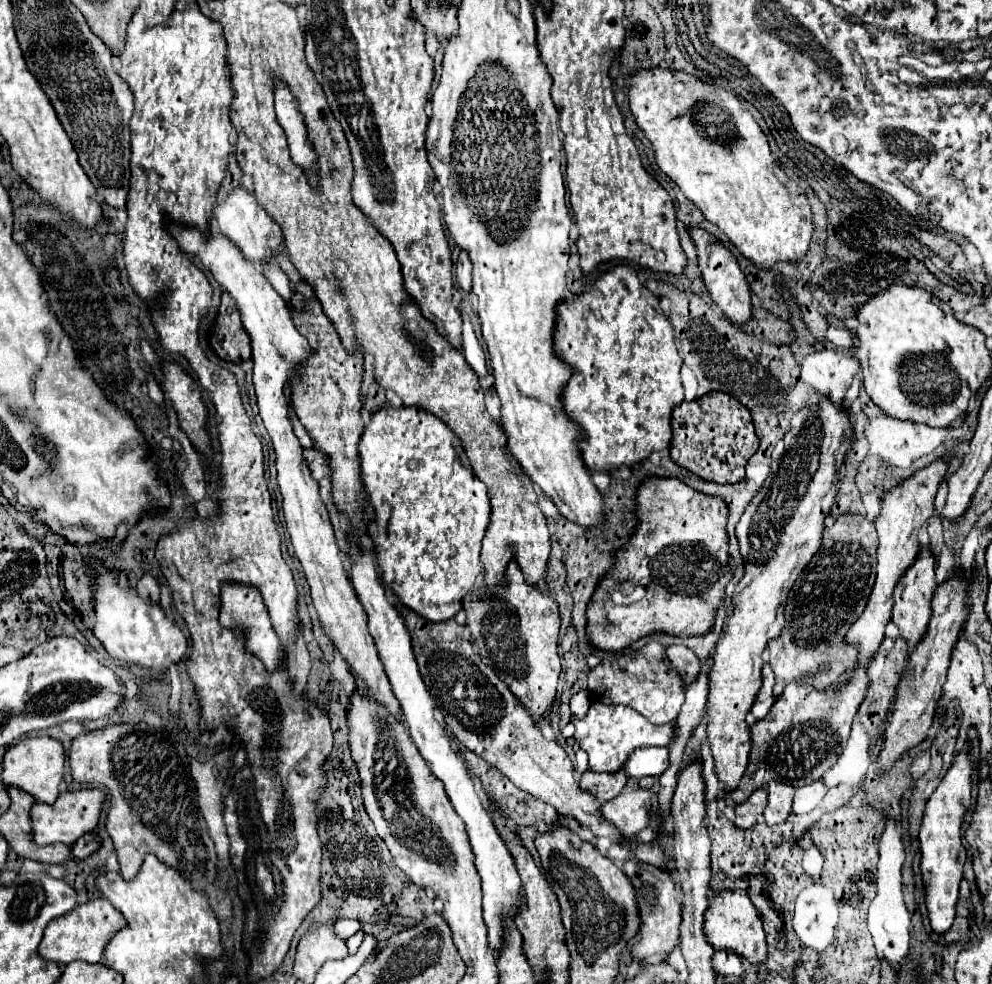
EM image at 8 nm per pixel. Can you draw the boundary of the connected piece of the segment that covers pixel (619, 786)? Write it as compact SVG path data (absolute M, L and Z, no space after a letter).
M587 770L587 772L583 772L579 786L583 790L589 790L591 794L595 794L601 802L609 802L623 790L627 780L629 778L627 778L625 770L619 770L619 774L595 774L595 772Z

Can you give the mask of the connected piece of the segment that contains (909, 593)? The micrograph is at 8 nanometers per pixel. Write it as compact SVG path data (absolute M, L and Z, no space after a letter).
M921 548L919 558L903 574L903 578L899 580L899 584L895 586L895 592L893 592L893 600L895 600L893 622L899 628L899 636L911 646L917 646L919 638L923 636L923 630L927 628L927 622L929 622L929 616L931 616L931 598L933 598L935 588L937 588L937 582L935 582L935 558L933 558L931 550Z

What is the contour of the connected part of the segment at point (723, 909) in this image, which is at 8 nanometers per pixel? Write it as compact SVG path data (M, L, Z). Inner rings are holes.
M721 890L711 892L709 908L705 910L705 936L707 942L715 950L731 950L745 960L759 964L767 958L767 942L763 932L763 922L755 910L755 906L749 900L749 894L745 890Z

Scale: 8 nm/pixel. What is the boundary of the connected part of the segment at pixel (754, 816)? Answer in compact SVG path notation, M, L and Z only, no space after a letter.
M759 788L741 806L735 808L735 814L737 814L735 826L741 830L755 826L763 814L765 806L767 806L767 788Z

